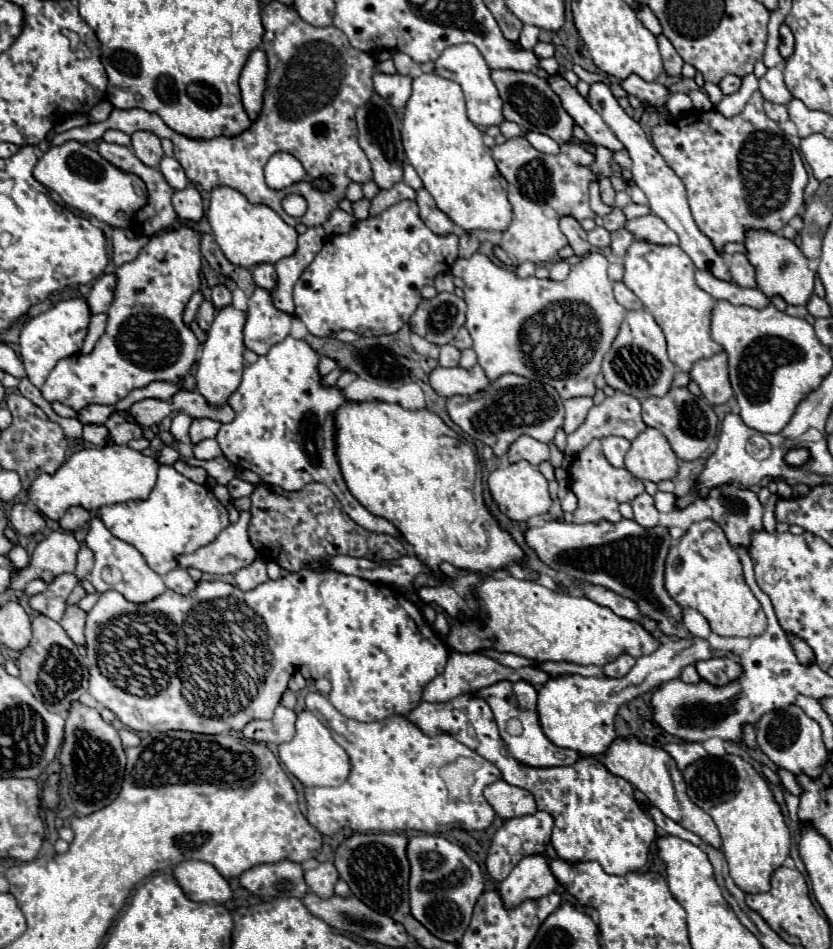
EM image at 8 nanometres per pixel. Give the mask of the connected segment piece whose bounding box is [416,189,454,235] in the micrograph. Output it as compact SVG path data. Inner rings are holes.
M420 189L418 191L418 197L416 197L416 203L420 207L420 217L422 221L426 223L426 227L430 227L436 235L448 235L448 233L454 233L454 223L450 221L450 217L440 211L432 199L432 195L426 191L426 189Z

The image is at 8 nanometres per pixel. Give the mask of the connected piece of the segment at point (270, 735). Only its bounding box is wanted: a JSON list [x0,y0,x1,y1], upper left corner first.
[242,705,296,743]

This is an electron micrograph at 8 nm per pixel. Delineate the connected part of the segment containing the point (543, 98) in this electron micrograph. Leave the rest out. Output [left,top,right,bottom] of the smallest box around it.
[492,71,574,143]

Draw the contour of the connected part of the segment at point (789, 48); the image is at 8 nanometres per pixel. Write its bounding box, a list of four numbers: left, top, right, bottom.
[780,23,794,59]

